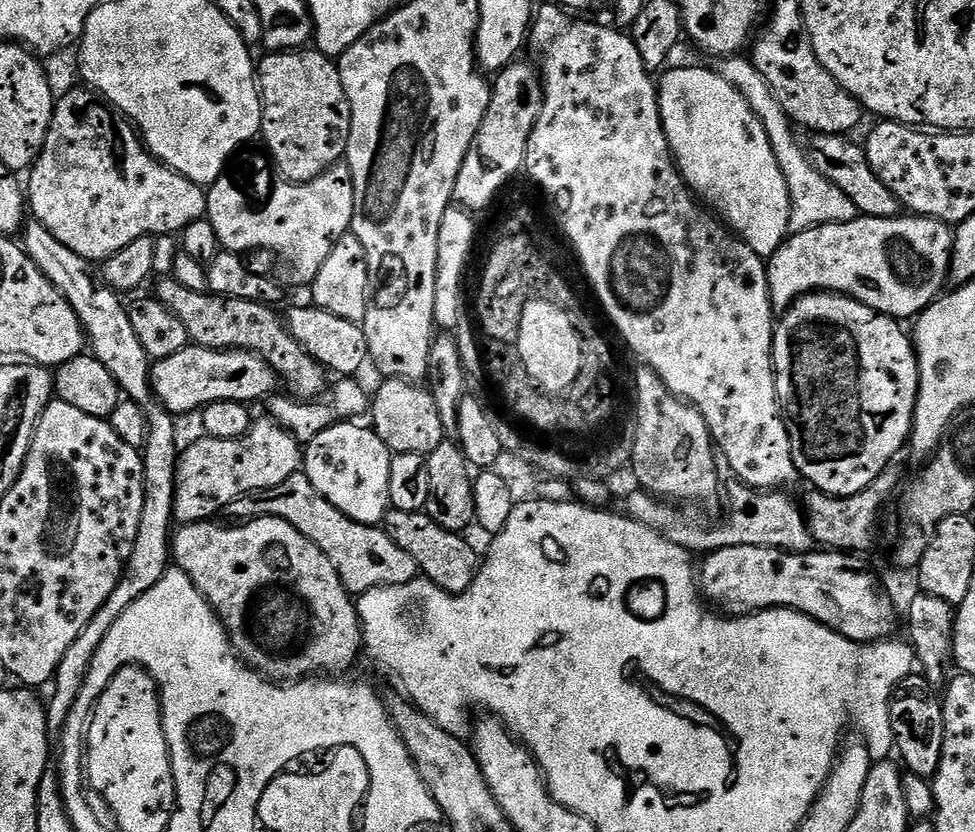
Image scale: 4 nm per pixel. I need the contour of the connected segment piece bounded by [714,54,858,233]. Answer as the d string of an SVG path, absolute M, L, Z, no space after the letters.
M744 54L726 56L715 61L714 71L722 78L726 78L726 82L730 82L730 86L734 86L734 90L738 90L742 98L746 98L746 102L750 102L750 110L758 114L766 130L766 138L770 138L774 158L778 158L778 166L782 166L782 174L786 178L786 186L790 194L789 233L805 232L820 224L845 224L855 220L858 213L854 202L850 202L850 198L846 198L846 194L842 194L838 186L834 186L822 174L818 174L815 166L808 161L807 151L802 147L801 141L800 144L796 141L796 136L792 133L794 131L792 121L778 106L778 98L774 98L774 90L770 90L770 82L766 82L766 78L758 74L751 59Z

